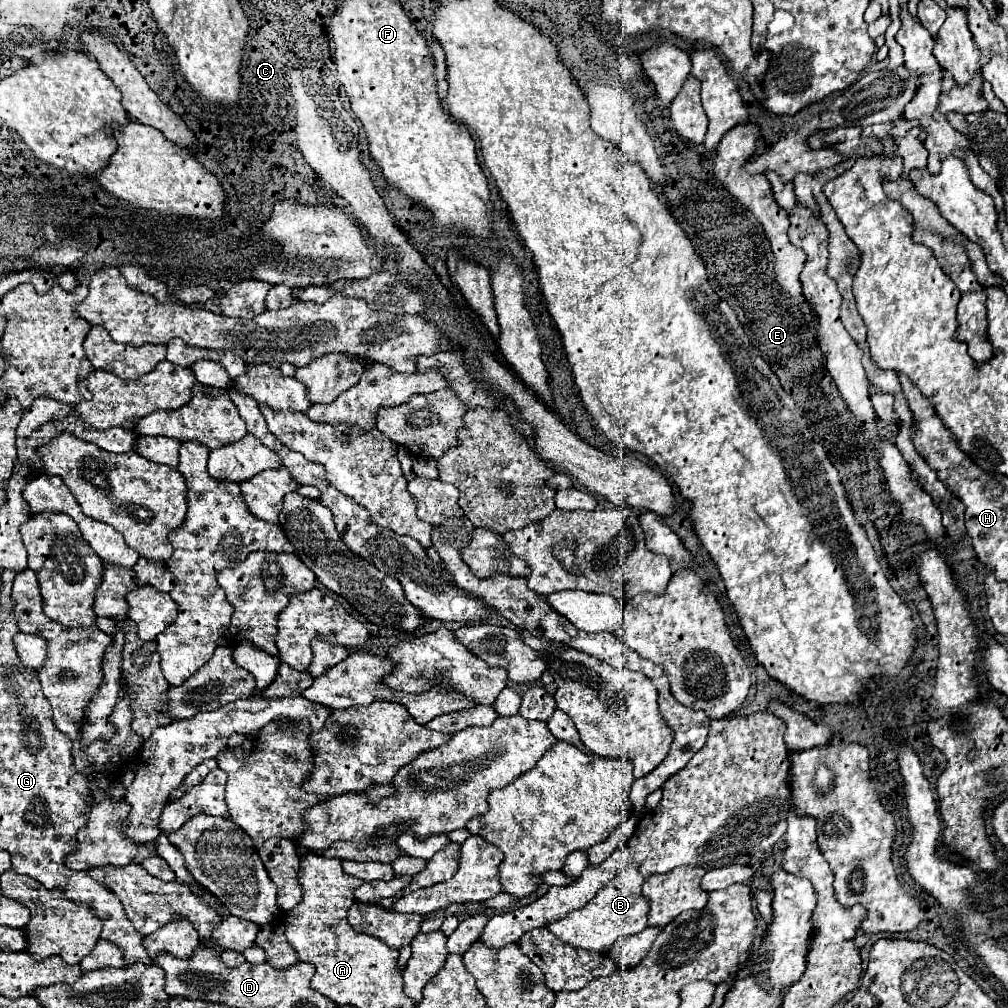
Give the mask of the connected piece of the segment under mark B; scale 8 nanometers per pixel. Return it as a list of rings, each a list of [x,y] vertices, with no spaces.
[[[629,863],[623,867],[609,885],[605,885],[585,907],[571,911],[567,917],[547,923],[547,929],[553,931],[561,941],[571,943],[581,949],[591,949],[591,951],[609,951],[613,943],[617,943],[625,935],[633,935],[645,929],[647,925],[647,913],[649,913],[649,903],[641,893],[641,887],[647,879],[641,875],[637,863]]]

